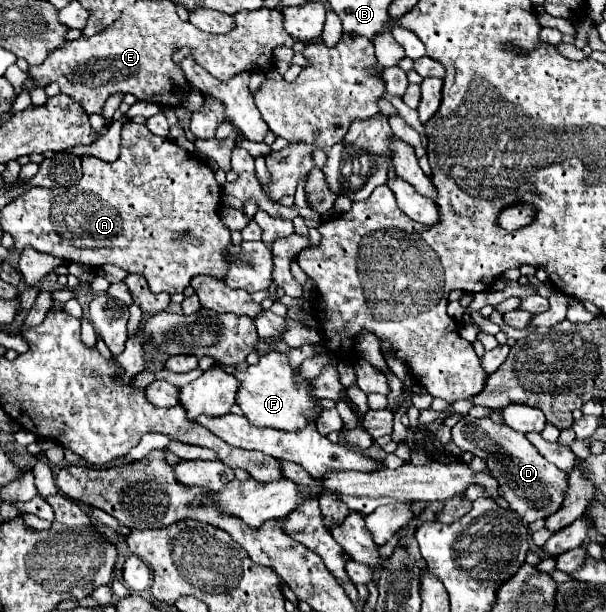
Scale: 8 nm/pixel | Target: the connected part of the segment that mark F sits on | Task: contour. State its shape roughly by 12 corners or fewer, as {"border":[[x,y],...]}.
{"border":[[270,351],[234,373],[256,427],[300,431],[322,411],[312,383]]}

